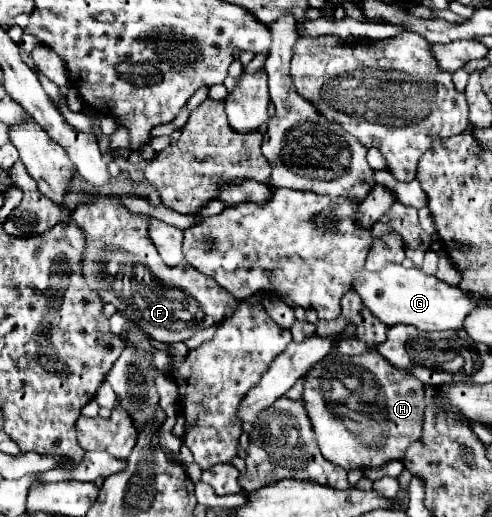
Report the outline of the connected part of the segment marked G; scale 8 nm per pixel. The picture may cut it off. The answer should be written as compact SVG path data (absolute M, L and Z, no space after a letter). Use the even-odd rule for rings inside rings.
M388 264L378 272L354 272L352 290L362 298L362 304L372 312L372 316L386 326L412 324L424 332L462 330L462 320L476 308L458 286L440 282L436 276L428 276L418 268L404 268L402 264Z

